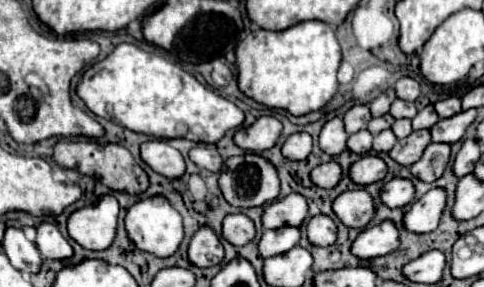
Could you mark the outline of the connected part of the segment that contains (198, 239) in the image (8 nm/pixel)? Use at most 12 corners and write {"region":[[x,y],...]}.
{"region":[[199,228],[189,244],[189,262],[199,268],[223,260],[215,232]]}

